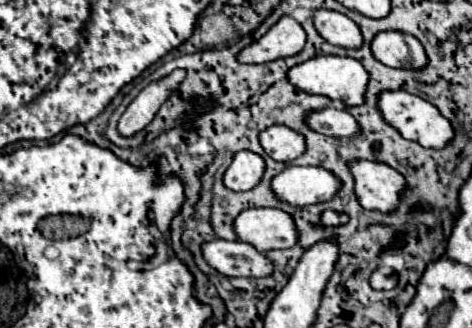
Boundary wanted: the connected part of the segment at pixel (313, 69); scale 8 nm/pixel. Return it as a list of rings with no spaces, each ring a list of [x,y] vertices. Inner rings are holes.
[[[314,57],[314,59],[290,69],[288,77],[290,77],[292,85],[302,87],[306,93],[316,93],[316,95],[326,95],[330,99],[338,99],[346,107],[364,105],[364,89],[370,79],[370,75],[362,67],[362,63],[356,59],[350,59],[350,57]]]

